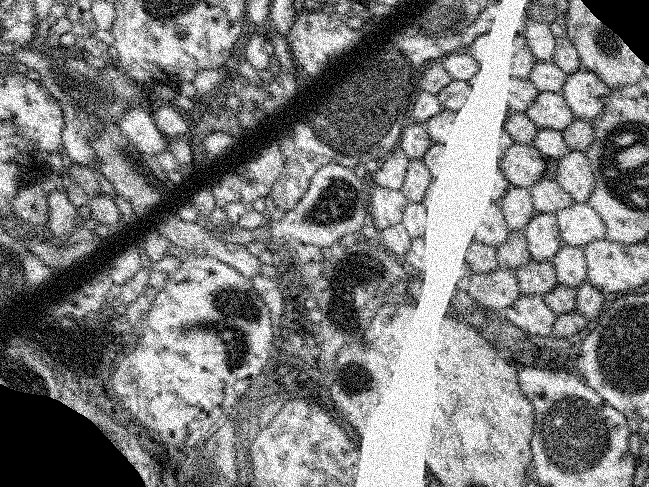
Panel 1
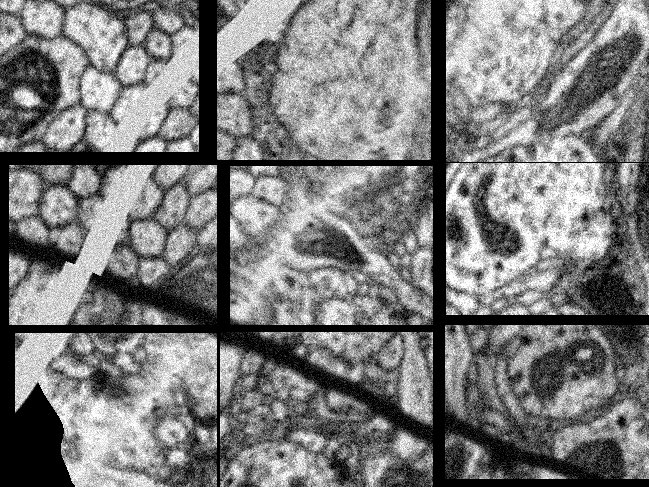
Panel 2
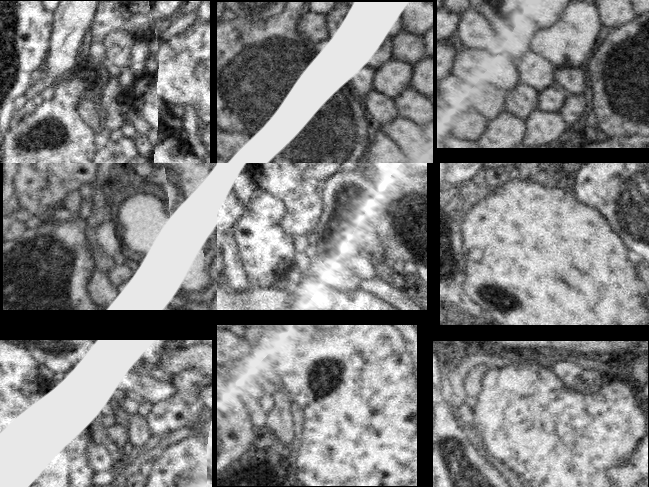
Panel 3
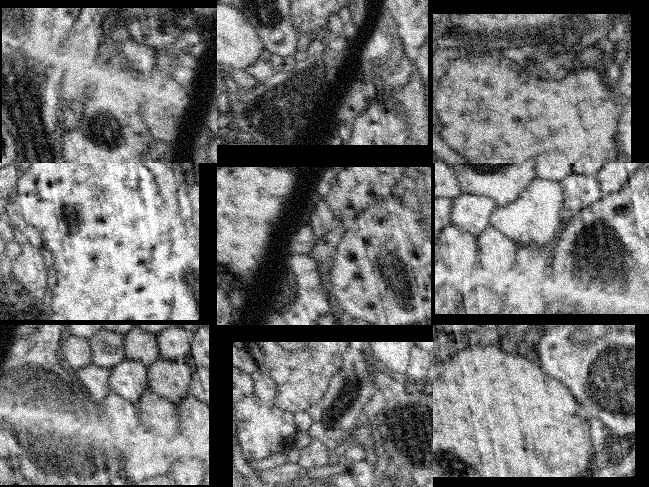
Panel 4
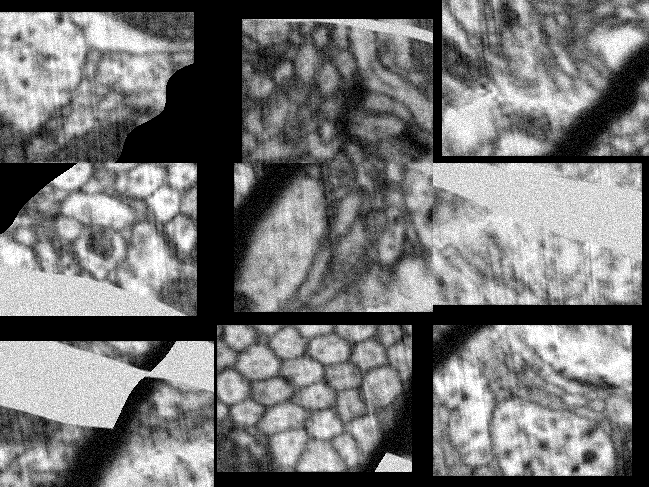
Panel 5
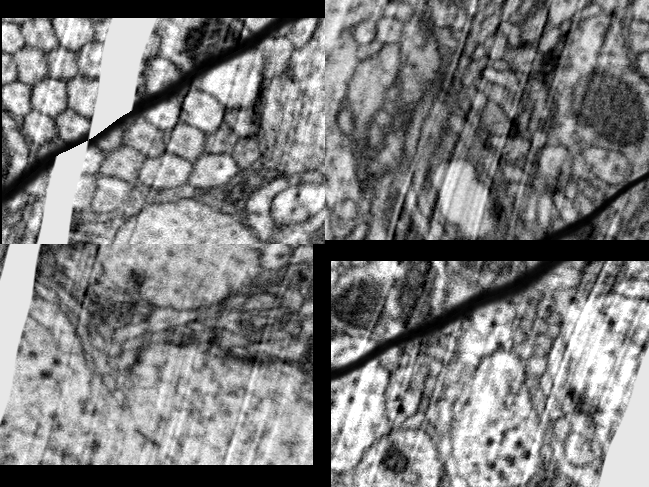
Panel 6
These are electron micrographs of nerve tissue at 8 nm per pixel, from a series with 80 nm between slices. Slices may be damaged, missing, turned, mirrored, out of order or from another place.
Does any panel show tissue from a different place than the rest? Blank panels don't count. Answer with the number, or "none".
none

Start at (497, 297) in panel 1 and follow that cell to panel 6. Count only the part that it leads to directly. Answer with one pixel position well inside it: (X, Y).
(170, 171)

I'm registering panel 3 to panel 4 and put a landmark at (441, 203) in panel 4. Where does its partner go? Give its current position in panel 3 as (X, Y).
(477, 53)

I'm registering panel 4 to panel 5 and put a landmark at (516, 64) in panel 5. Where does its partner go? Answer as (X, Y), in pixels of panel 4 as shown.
(85, 159)

